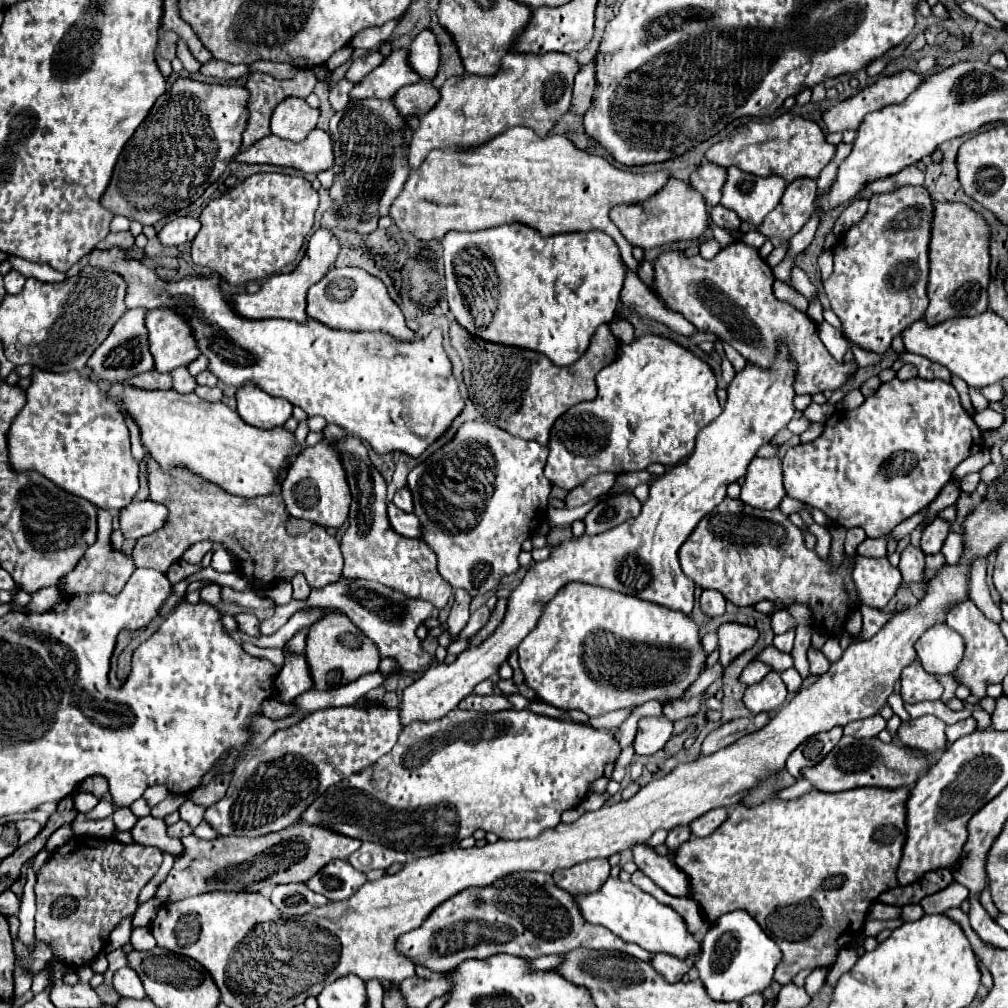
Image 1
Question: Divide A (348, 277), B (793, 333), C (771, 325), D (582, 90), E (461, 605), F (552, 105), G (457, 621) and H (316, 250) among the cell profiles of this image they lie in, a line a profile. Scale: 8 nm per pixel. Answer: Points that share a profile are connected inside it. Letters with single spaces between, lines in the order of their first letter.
A
B C
D
E G
F
H

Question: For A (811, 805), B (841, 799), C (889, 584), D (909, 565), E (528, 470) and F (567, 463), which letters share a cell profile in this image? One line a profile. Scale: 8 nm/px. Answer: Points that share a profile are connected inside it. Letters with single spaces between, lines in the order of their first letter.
A B
C
D
E
F

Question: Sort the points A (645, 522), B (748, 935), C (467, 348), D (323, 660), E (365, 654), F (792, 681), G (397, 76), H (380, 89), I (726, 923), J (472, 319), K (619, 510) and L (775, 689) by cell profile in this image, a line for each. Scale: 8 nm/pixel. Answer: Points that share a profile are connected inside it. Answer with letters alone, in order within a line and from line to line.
A
B I
C
D E
F
G H
J
K
L

